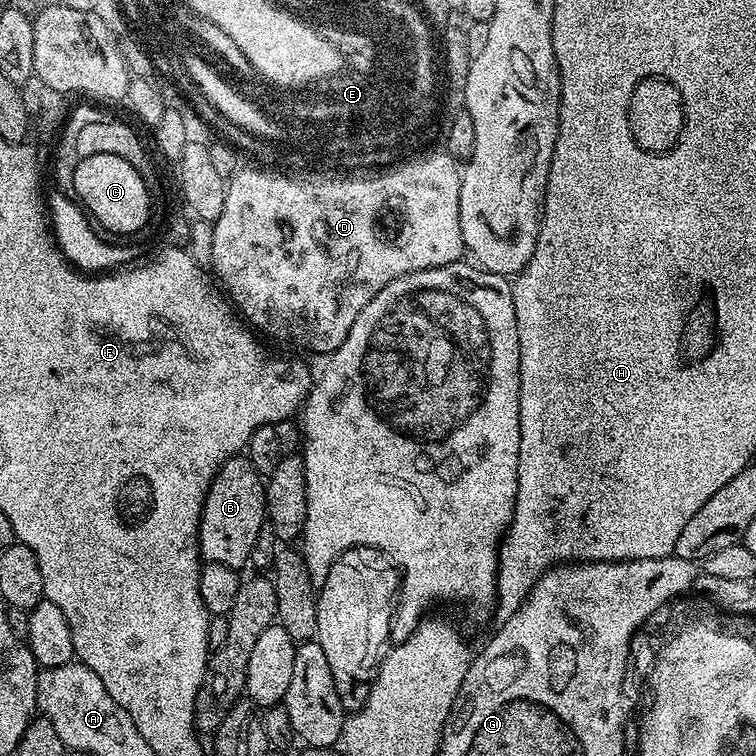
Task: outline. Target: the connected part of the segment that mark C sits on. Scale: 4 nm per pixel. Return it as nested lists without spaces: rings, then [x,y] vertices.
[[[92,152],[90,158],[80,158],[74,170],[72,192],[84,212],[101,229],[107,224],[140,224],[144,229],[149,227],[148,215],[152,212],[153,197],[148,191],[146,182],[142,182],[138,170],[134,170],[134,166],[126,162],[126,158],[101,152]]]

